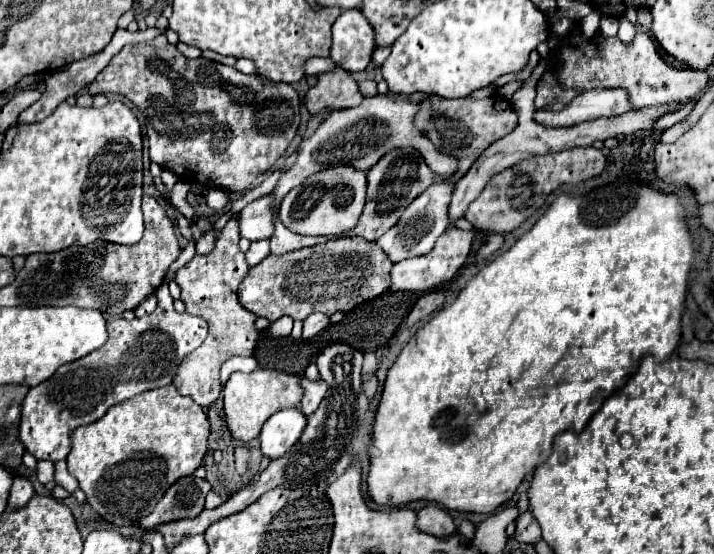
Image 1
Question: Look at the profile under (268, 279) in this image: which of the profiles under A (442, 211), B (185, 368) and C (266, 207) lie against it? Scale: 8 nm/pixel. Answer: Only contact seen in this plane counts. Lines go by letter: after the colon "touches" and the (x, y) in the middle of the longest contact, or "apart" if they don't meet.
A: touches (385, 251)
B: touches (237, 297)
C: apart

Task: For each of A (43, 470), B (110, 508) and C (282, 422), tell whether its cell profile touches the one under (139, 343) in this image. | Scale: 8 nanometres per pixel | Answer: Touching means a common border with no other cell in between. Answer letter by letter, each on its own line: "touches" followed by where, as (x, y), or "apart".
A: touches (46, 459)
B: touches (108, 411)
C: apart

